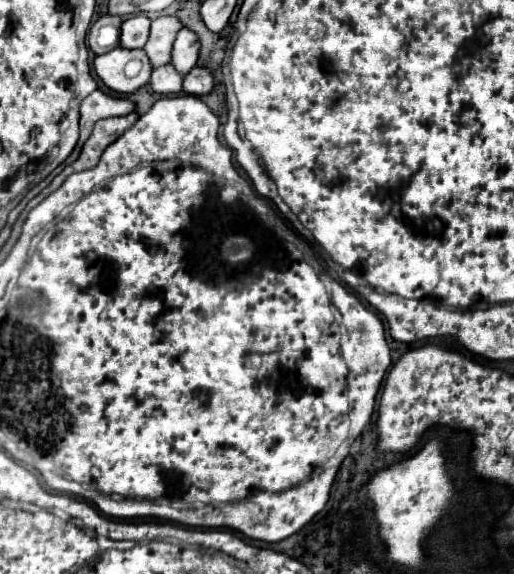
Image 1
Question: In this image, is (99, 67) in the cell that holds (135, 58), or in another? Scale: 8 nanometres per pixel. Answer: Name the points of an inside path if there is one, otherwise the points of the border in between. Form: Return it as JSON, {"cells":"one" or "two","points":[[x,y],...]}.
{"cells":"one","points":[[133,56]]}

